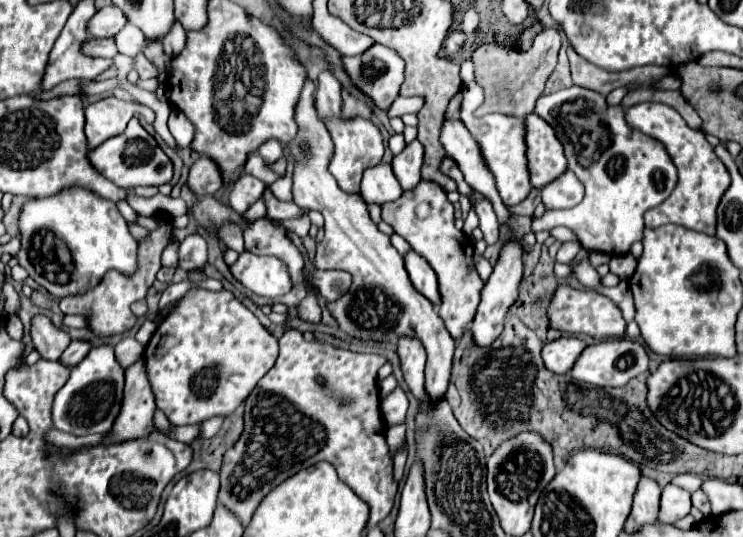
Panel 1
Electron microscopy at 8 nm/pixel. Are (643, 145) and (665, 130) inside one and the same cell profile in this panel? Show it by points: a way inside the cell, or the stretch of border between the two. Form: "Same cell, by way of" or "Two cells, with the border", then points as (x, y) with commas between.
Two cells, with the border (627, 123), (632, 129), (638, 130), (644, 135), (648, 135), (648, 137), (663, 143), (668, 155), (670, 155), (670, 159), (672, 159)

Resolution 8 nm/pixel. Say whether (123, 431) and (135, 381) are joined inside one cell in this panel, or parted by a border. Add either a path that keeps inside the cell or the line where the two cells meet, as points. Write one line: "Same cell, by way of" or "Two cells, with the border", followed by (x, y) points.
Same cell, by way of (131, 407)

